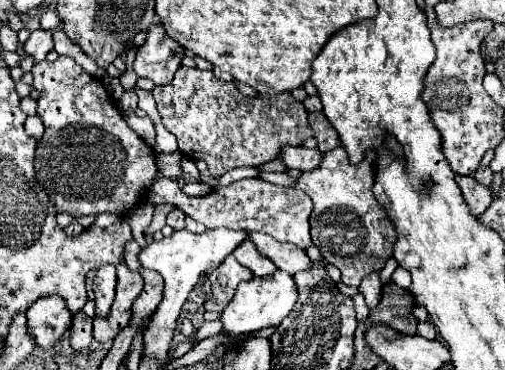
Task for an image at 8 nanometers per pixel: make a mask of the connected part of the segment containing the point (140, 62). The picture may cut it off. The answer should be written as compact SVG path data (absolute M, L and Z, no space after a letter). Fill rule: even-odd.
M161 25L147 31L147 41L137 49L133 71L139 77L151 79L155 85L167 85L181 67L183 49L177 45Z

